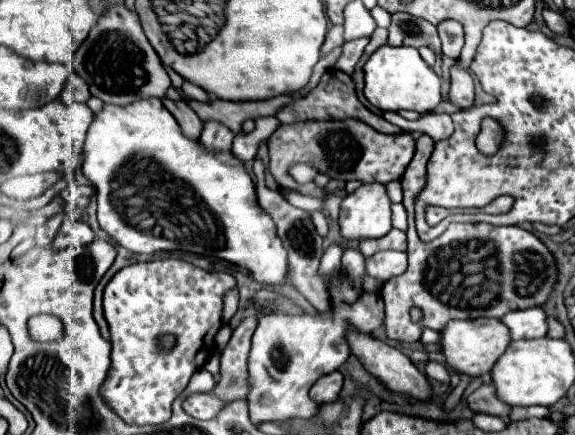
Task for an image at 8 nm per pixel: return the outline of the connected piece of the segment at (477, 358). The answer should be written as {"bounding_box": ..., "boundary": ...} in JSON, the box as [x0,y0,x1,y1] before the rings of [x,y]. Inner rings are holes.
{"bounding_box":[442,319,510,377],"boundary":[[[468,319],[468,321],[450,321],[448,327],[442,331],[442,353],[446,363],[458,371],[472,377],[480,377],[490,373],[494,363],[506,351],[510,343],[510,331],[502,325],[500,319]]]}

